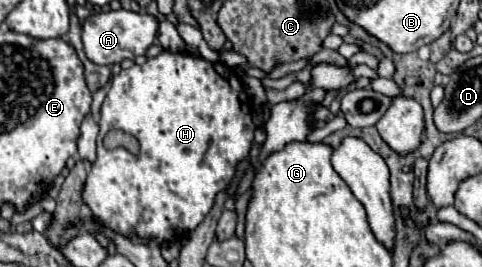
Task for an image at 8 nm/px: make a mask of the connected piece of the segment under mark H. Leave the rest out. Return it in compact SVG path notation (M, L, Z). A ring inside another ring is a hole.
M163 51L157 57L147 59L143 65L123 69L111 79L111 89L101 107L97 161L87 175L83 201L101 225L121 235L127 235L133 229L137 235L149 237L155 243L175 241L183 233L195 231L211 211L217 193L225 191L233 181L237 165L247 159L253 147L253 133L251 99L231 67L189 53ZM111 129L121 129L137 137L141 145L139 157L131 155L125 147L105 149L103 137Z

